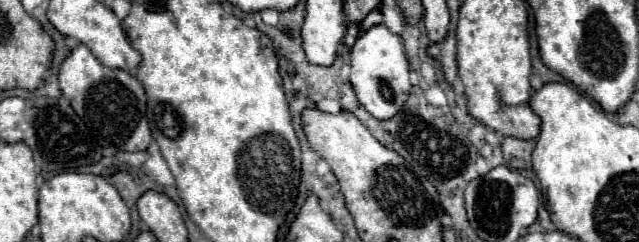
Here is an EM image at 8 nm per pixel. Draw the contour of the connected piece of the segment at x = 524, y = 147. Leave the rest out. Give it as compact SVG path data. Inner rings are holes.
M518 137L502 139L504 159L516 169L530 169L532 149L534 149L534 139L518 139Z

